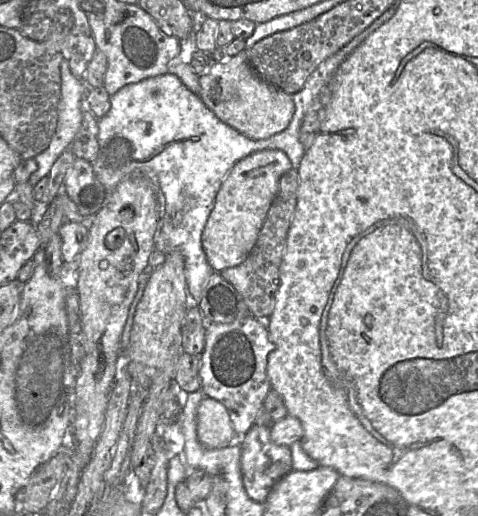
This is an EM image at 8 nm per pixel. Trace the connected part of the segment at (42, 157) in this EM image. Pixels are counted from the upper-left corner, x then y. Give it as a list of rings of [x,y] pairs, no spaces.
[[[64,59],[61,63],[61,99],[58,104],[57,128],[48,148],[34,157],[38,167],[28,181],[32,186],[48,176],[59,156],[71,148],[71,143],[82,125],[82,100],[87,87],[83,80],[72,74],[68,61]]]

